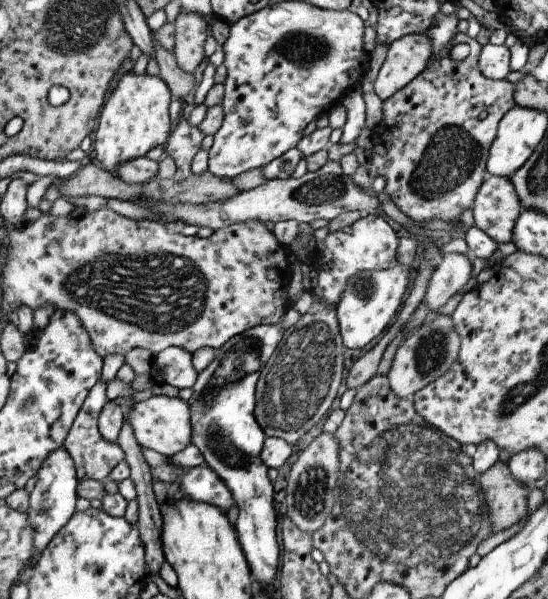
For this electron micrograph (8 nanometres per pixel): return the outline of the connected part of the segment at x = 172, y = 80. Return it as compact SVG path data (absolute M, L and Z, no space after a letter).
M150 30L150 34L152 34L152 44L154 44L154 60L156 60L159 69L158 77L162 78L164 84L168 86L172 99L188 98L194 90L194 77L192 74L182 72L176 66L174 53L158 46L152 30Z

